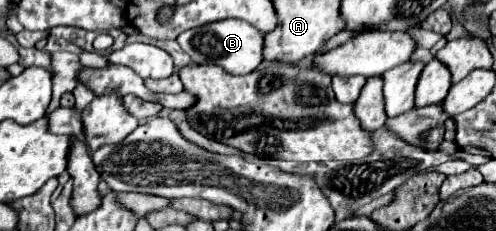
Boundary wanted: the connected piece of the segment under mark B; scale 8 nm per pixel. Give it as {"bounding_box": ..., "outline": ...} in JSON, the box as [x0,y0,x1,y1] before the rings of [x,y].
{"bounding_box":[178,20,264,74],"outline":[[[224,20],[180,34],[178,44],[194,64],[216,64],[228,74],[248,74],[262,62],[262,38],[264,34],[244,20]]]}

